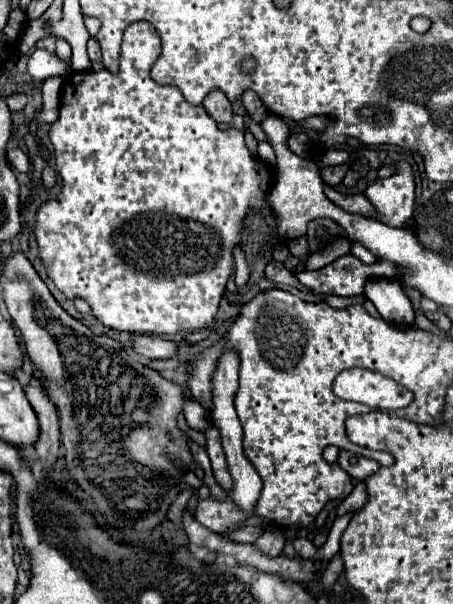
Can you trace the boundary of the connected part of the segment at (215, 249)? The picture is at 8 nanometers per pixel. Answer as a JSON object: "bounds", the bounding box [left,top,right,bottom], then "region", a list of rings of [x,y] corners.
{"bounds":[33,21,271,336],"region":[[[137,21],[129,25],[129,29],[123,35],[117,75],[103,68],[100,71],[85,71],[85,73],[71,71],[71,75],[63,79],[59,119],[51,125],[51,131],[49,131],[49,139],[57,160],[57,173],[61,179],[61,191],[53,199],[47,199],[45,203],[39,205],[35,213],[33,231],[35,231],[35,239],[39,245],[39,255],[45,265],[45,271],[67,299],[87,301],[93,315],[111,329],[163,336],[180,331],[193,332],[213,327],[215,313],[223,297],[225,285],[229,281],[229,275],[235,269],[233,247],[239,243],[243,245],[249,237],[249,227],[245,225],[245,217],[249,211],[269,207],[267,195],[271,189],[271,169],[267,163],[263,165],[261,159],[251,155],[251,151],[245,145],[243,133],[239,129],[221,131],[217,121],[213,121],[209,113],[205,113],[203,105],[191,105],[189,101],[185,101],[183,93],[175,85],[159,85],[149,77],[149,69],[157,61],[159,53],[161,53],[161,43],[153,25],[149,25],[147,21]]]}

